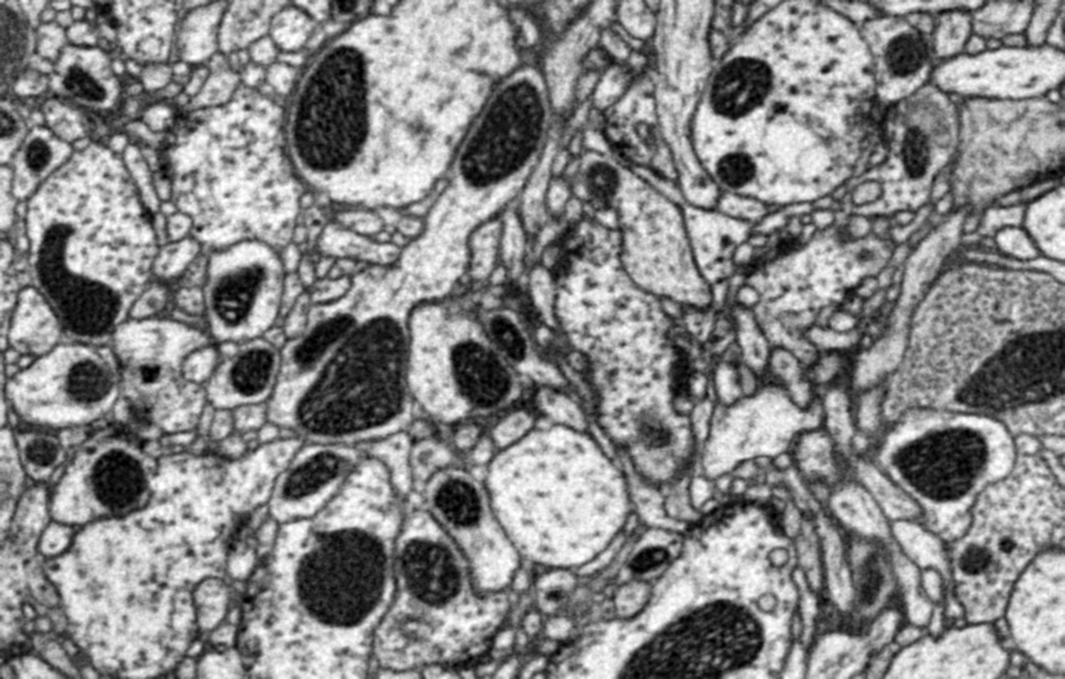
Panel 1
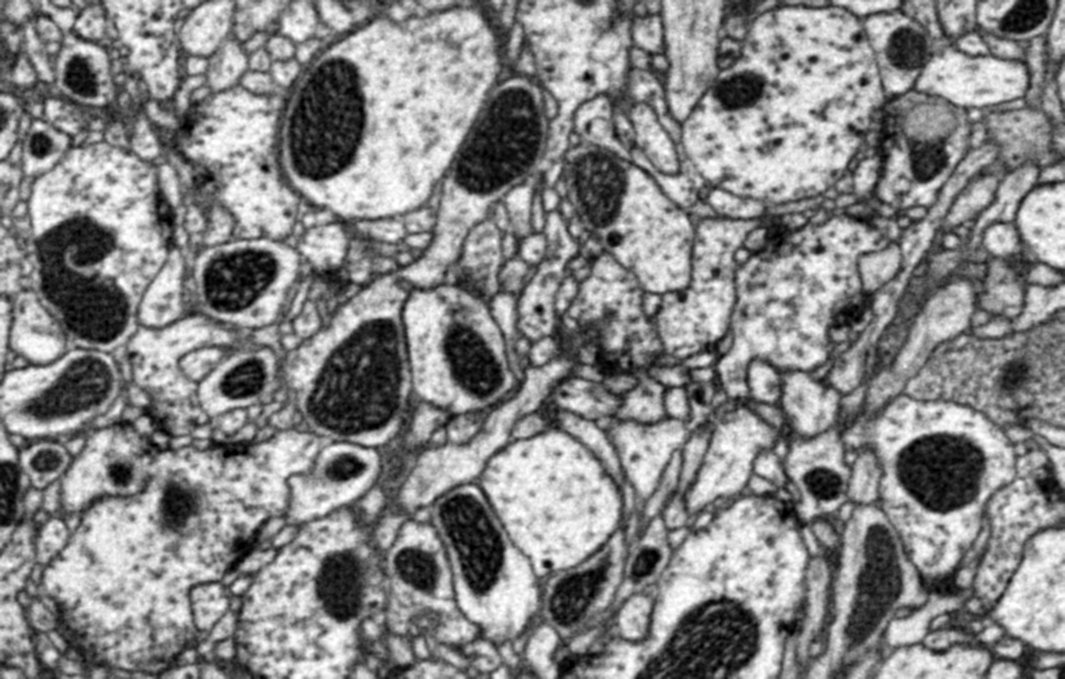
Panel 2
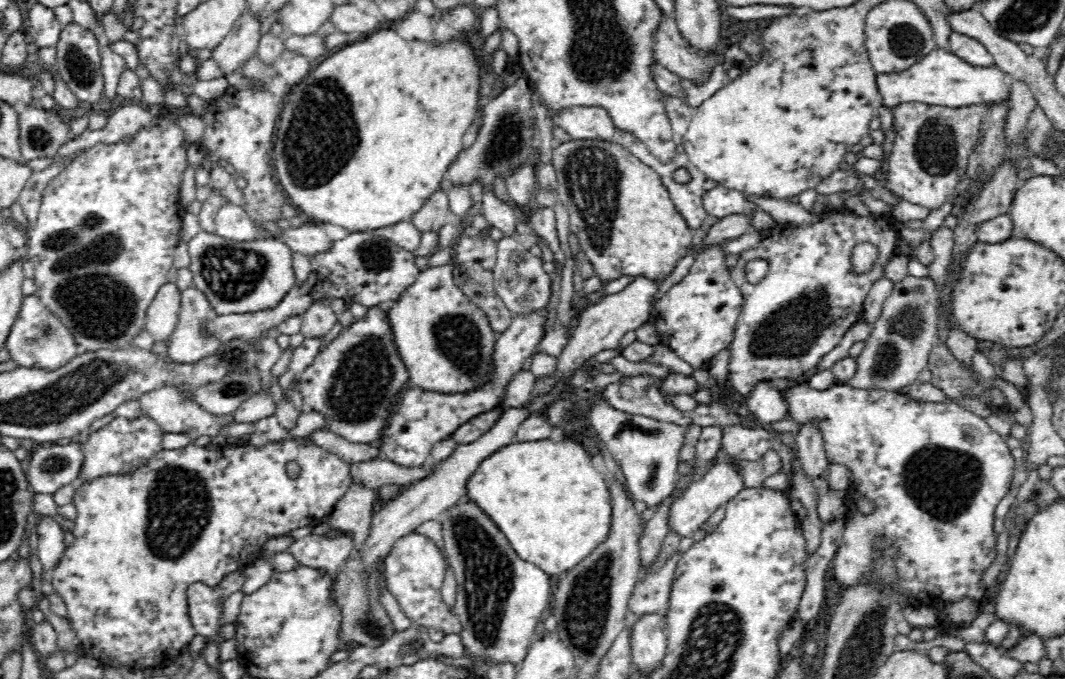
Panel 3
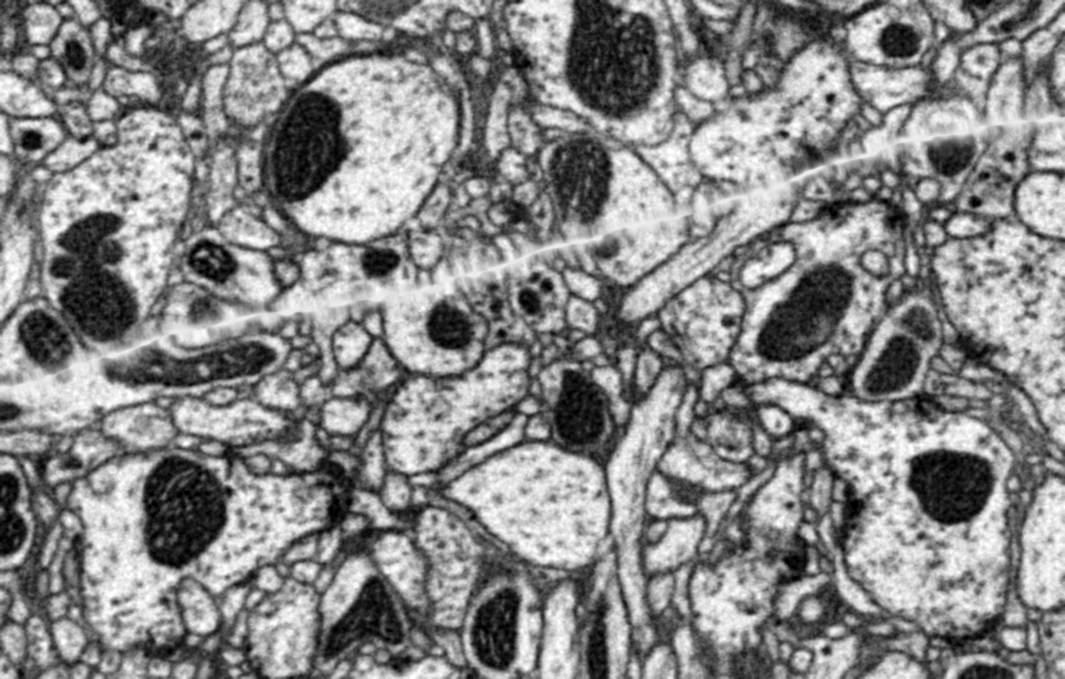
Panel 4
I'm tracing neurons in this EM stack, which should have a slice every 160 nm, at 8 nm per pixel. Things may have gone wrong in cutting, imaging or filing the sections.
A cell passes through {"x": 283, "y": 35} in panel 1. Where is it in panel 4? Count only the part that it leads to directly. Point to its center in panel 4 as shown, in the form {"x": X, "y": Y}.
{"x": 309, "y": 4}

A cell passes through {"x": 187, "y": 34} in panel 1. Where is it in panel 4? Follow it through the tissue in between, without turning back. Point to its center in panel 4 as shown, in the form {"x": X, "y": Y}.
{"x": 216, "y": 16}

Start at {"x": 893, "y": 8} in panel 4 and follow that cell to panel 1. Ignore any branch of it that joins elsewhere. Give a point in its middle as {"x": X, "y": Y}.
{"x": 903, "y": 57}

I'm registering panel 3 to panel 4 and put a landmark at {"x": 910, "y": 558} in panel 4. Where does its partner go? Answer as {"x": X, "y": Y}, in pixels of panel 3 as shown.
{"x": 906, "y": 559}

